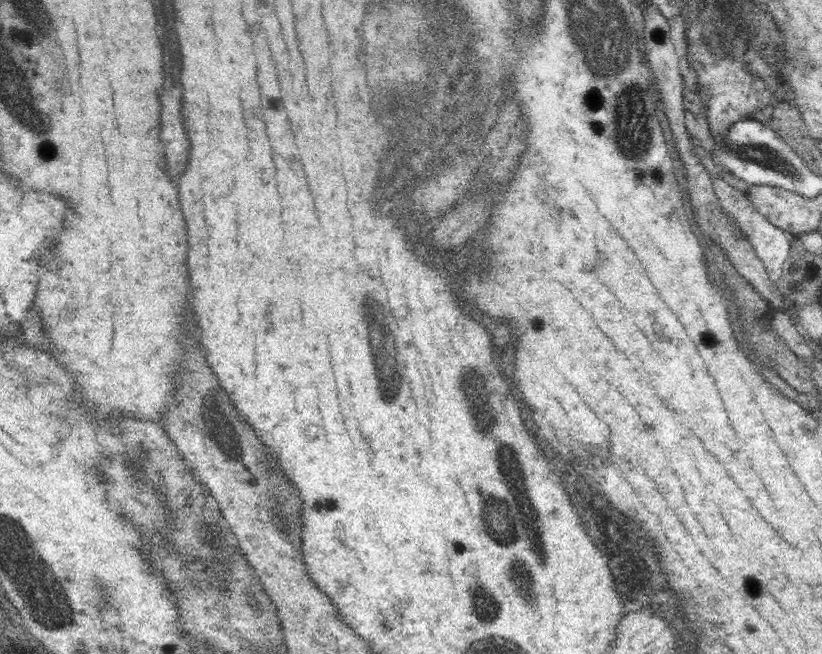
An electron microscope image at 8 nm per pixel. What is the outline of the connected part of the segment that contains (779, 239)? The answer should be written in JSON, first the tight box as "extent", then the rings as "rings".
{"extent":[712,176,792,286],"rings":[[[712,176],[712,190],[714,190],[718,202],[722,204],[724,214],[736,216],[736,220],[740,222],[740,230],[746,230],[746,238],[752,242],[752,246],[754,246],[754,250],[756,250],[756,254],[758,254],[764,270],[768,272],[770,280],[778,286],[778,282],[780,282],[780,278],[782,278],[782,274],[784,274],[784,264],[786,264],[786,260],[788,260],[788,250],[790,250],[790,242],[792,242],[790,234],[784,232],[784,230],[780,230],[780,228],[776,228],[776,226],[772,226],[772,222],[768,222],[768,220],[766,220],[764,216],[760,216],[758,212],[752,212],[752,204],[746,202],[746,210],[744,210],[740,204],[736,206],[736,188],[734,188],[730,182],[726,182],[724,178],[714,178],[714,176]]]}

